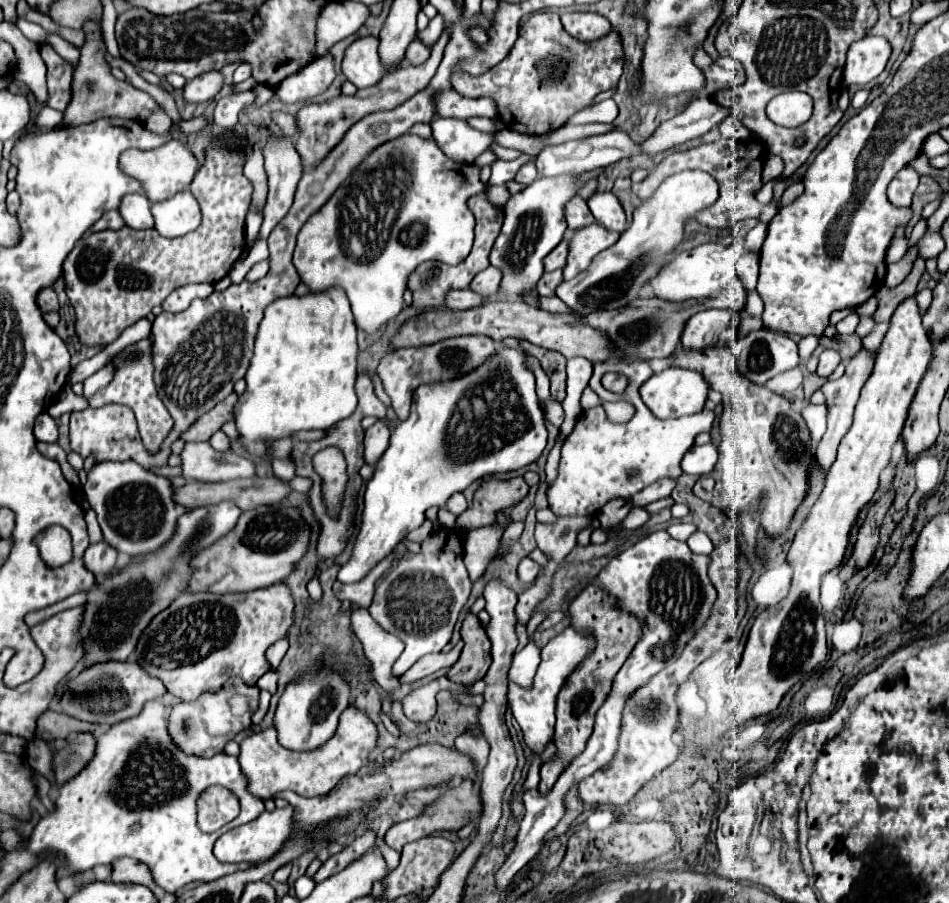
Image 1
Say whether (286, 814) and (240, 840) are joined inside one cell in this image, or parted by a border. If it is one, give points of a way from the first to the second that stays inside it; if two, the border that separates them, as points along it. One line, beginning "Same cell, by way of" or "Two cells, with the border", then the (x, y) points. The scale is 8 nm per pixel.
Same cell, by way of (262, 830)

